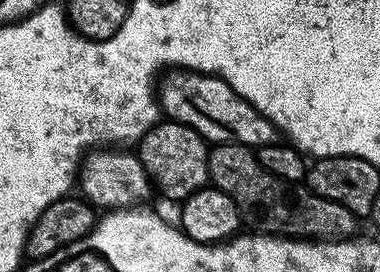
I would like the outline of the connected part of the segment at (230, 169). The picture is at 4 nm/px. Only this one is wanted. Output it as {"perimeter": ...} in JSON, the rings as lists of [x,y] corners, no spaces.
{"perimeter":[[[217,143],[207,152],[210,182],[221,193],[233,197],[240,216],[252,223],[256,232],[284,237],[310,237],[320,241],[345,239],[356,234],[357,217],[345,205],[316,195],[306,185],[285,183],[273,177],[259,163],[252,148],[236,143]]]}

